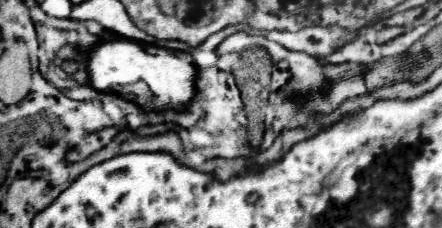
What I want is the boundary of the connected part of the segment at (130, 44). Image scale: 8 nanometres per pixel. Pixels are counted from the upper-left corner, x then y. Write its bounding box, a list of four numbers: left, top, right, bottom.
[88,39,196,111]

